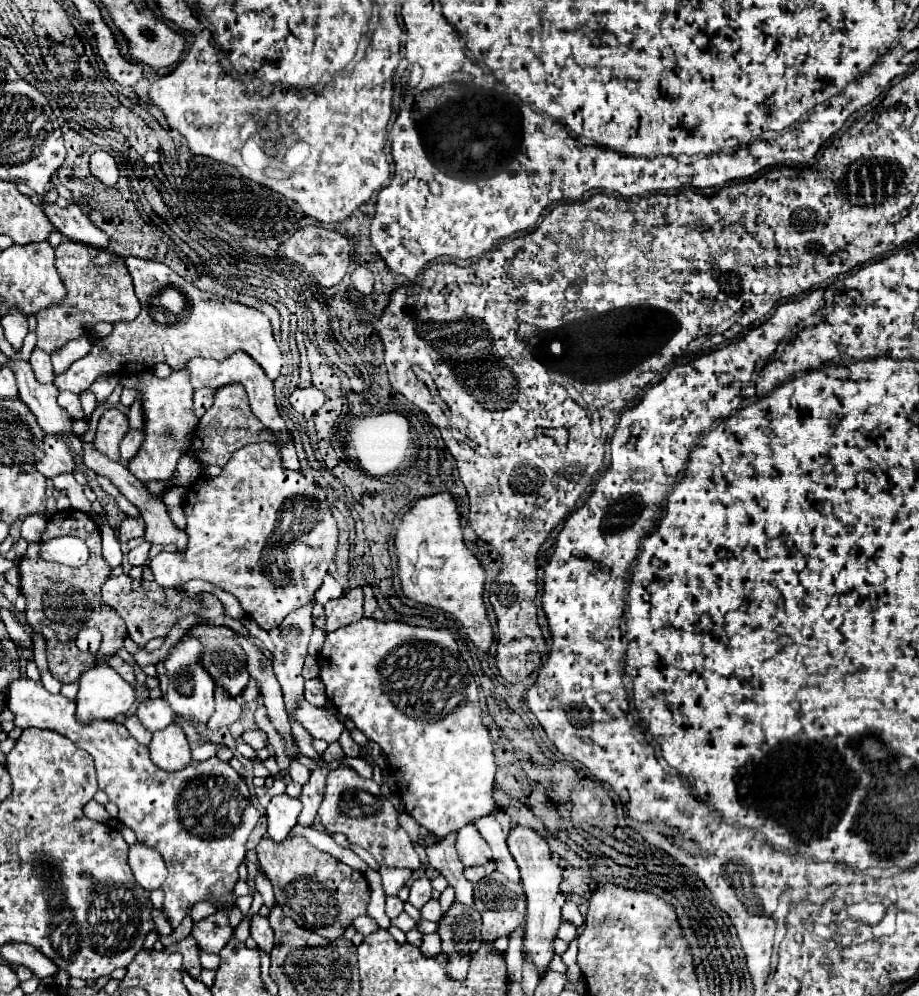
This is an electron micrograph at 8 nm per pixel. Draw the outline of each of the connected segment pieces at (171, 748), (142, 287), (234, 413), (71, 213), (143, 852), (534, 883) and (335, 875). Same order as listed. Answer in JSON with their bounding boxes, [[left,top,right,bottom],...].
[[148,724,192,772],[54,256,280,394],[192,382,278,466],[42,200,110,250],[128,842,166,892],[508,826,562,974],[256,838,370,940]]

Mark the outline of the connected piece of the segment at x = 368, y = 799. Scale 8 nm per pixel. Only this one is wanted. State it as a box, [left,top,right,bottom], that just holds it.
[318,764,420,870]

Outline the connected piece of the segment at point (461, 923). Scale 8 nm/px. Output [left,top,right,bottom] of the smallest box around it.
[440,902,482,980]

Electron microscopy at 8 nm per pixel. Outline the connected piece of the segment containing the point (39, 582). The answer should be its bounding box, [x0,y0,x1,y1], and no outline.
[18,508,128,684]

